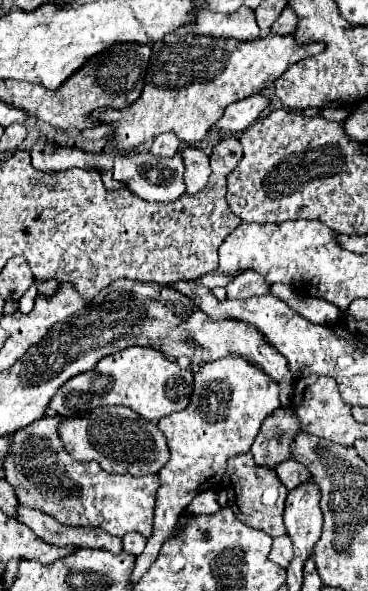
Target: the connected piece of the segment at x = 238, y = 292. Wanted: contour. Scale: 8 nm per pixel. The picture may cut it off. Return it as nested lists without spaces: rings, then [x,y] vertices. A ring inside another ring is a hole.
[[[244,271],[226,285],[226,291],[228,299],[248,299],[254,295],[270,293],[270,285],[266,285],[262,275],[258,275],[256,271]]]

